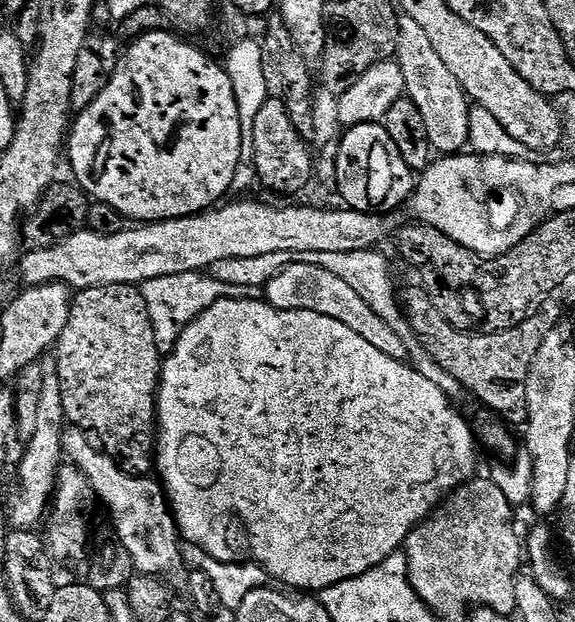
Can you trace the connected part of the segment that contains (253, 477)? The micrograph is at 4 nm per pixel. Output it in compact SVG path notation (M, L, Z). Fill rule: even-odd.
M225 297L215 304L211 304L206 311L203 311L178 338L177 346L164 359L161 367L161 385L157 388L157 424L159 427L159 437L155 451L155 462L159 467L159 481L165 491L166 498L169 499L169 508L173 511L173 518L177 521L177 528L180 537L184 539L190 547L196 548L203 554L209 554L217 562L254 562L257 566L265 569L266 575L270 579L278 578L286 587L297 592L320 592L339 584L343 580L351 580L363 576L368 570L375 569L387 556L398 553L404 547L407 536L421 522L424 522L458 486L470 481L474 477L473 469L477 466L478 443L475 441L475 430L472 430L467 423L461 419L461 414L456 410L454 403L427 376L423 376L421 371L414 368L408 361L392 359L379 352L374 345L367 343L363 336L353 332L351 328L338 320L331 319L330 316L319 315L311 311L281 311L273 307L266 300L257 301L249 298Z

